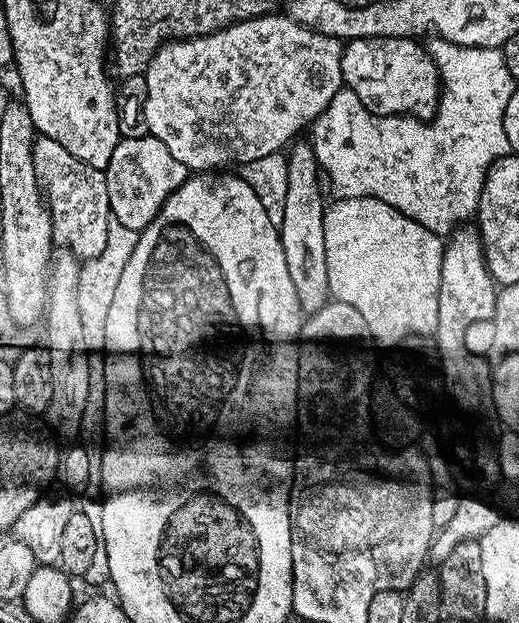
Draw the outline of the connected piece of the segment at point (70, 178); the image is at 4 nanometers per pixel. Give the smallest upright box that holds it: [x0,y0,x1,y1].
[33,136,111,259]

